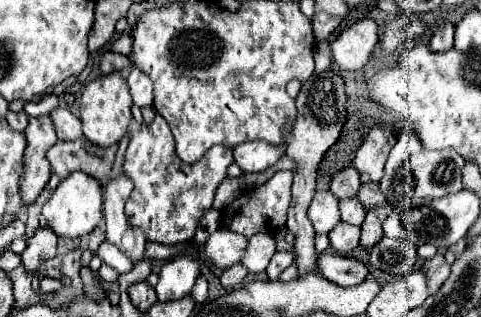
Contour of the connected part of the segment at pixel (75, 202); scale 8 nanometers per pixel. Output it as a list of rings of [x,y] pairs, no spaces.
[[[73,172],[71,176],[63,178],[61,184],[51,192],[51,198],[43,206],[43,216],[47,218],[49,228],[57,232],[57,236],[81,238],[91,234],[95,226],[101,224],[103,218],[103,186],[97,178],[87,176],[85,172]]]

